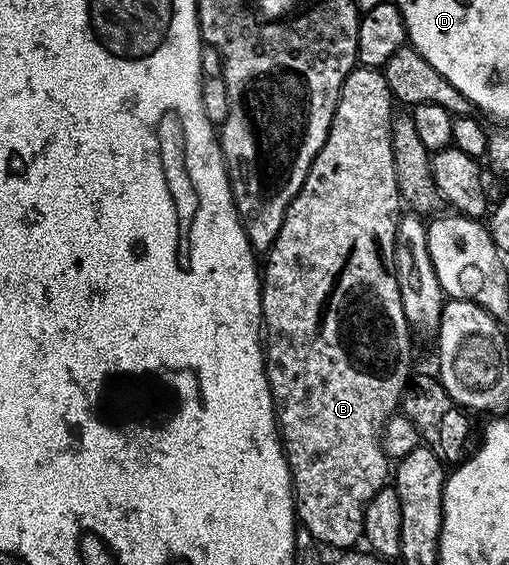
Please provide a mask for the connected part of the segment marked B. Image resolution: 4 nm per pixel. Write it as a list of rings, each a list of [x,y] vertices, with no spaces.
[[[355,66],[348,73],[344,85],[340,89],[340,97],[336,105],[336,113],[332,117],[332,125],[328,137],[324,141],[324,149],[312,161],[308,169],[308,177],[296,193],[296,197],[288,205],[284,213],[284,221],[280,233],[274,238],[274,246],[268,252],[270,260],[264,263],[262,277],[262,321],[264,324],[264,354],[268,360],[266,374],[270,377],[270,392],[274,395],[276,418],[282,441],[282,449],[286,453],[294,485],[296,500],[296,515],[301,526],[308,528],[314,534],[319,544],[338,549],[350,549],[357,539],[363,538],[362,526],[366,507],[376,497],[381,487],[387,486],[388,458],[382,448],[383,428],[386,420],[399,410],[402,394],[406,392],[411,382],[410,366],[414,363],[414,347],[410,344],[412,328],[405,319],[400,289],[397,287],[397,277],[388,262],[387,249],[394,247],[394,235],[400,218],[400,196],[396,169],[394,168],[394,150],[392,149],[392,125],[396,114],[396,100],[390,94],[386,78],[381,70],[372,67]]]

